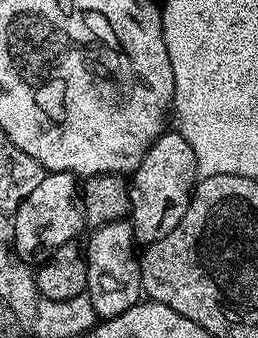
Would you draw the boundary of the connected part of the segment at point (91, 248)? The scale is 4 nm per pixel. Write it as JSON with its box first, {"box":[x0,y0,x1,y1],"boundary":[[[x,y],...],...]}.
{"box":[85,220,144,319],"boundary":[[[127,220],[94,227],[90,233],[91,239],[85,242],[87,295],[95,309],[96,319],[116,318],[144,297],[135,233]]]}

